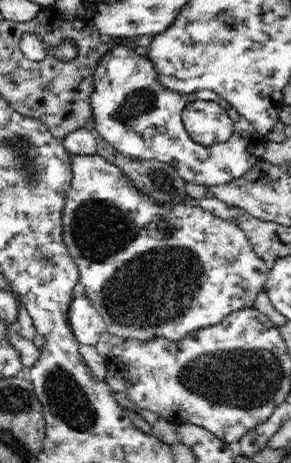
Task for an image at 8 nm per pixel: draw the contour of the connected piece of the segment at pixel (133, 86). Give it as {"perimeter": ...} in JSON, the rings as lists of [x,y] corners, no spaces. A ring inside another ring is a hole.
{"perimeter":[[[120,45],[112,48],[100,61],[97,67],[95,90],[91,93],[91,108],[94,115],[89,126],[95,131],[96,136],[106,140],[110,146],[118,150],[122,155],[134,160],[156,160],[162,163],[172,164],[182,179],[187,183],[203,186],[220,186],[232,182],[246,171],[254,167],[265,152],[264,137],[256,131],[250,122],[237,112],[223,97],[210,90],[181,94],[160,85],[157,80],[157,70],[150,58],[138,54],[128,45]],[[196,100],[215,101],[219,103],[229,114],[233,121],[233,135],[224,144],[215,144],[204,147],[194,143],[190,139],[188,131],[183,126],[181,113],[183,107]]]}

